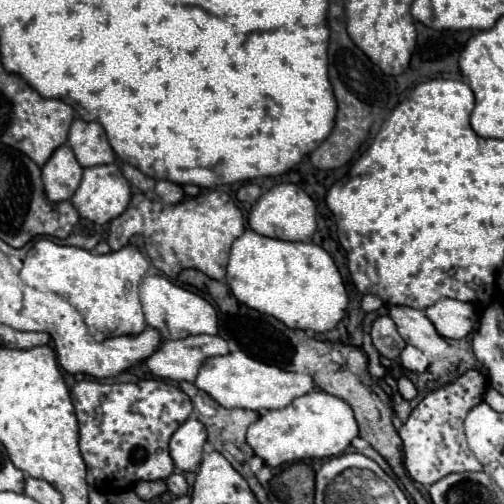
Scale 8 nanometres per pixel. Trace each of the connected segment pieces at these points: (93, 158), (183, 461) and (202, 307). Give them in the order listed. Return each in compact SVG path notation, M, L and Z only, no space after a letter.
M76 118L70 126L68 144L74 150L82 168L114 162L114 150L108 144L106 132L98 122L86 122Z
M190 416L170 438L170 456L178 470L194 472L202 458L202 448L206 444L206 428L196 418Z
M146 274L140 280L138 292L140 292L144 316L146 316L146 326L158 328L162 332L162 338L178 340L192 334L218 334L218 314L214 306L202 296L172 284L166 276Z

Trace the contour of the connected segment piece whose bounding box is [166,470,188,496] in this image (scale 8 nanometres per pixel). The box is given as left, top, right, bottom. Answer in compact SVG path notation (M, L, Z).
M178 470L166 480L166 484L168 484L168 490L172 492L172 494L176 494L176 496L182 496L182 494L186 494L186 490L188 490L188 484L186 484L186 480L180 480L178 478Z

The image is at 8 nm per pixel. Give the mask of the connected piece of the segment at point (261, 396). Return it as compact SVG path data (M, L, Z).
M232 352L228 356L208 358L202 364L202 370L198 372L194 386L208 392L224 408L246 408L246 410L280 410L286 408L294 398L318 390L312 376L286 372L278 366L258 362L244 352Z

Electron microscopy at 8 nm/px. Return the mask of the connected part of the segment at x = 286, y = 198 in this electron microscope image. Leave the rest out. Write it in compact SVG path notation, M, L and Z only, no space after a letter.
M280 184L280 186L270 188L264 196L258 198L258 202L254 204L248 216L248 224L254 232L268 238L304 242L304 240L310 240L316 230L316 204L296 184Z

